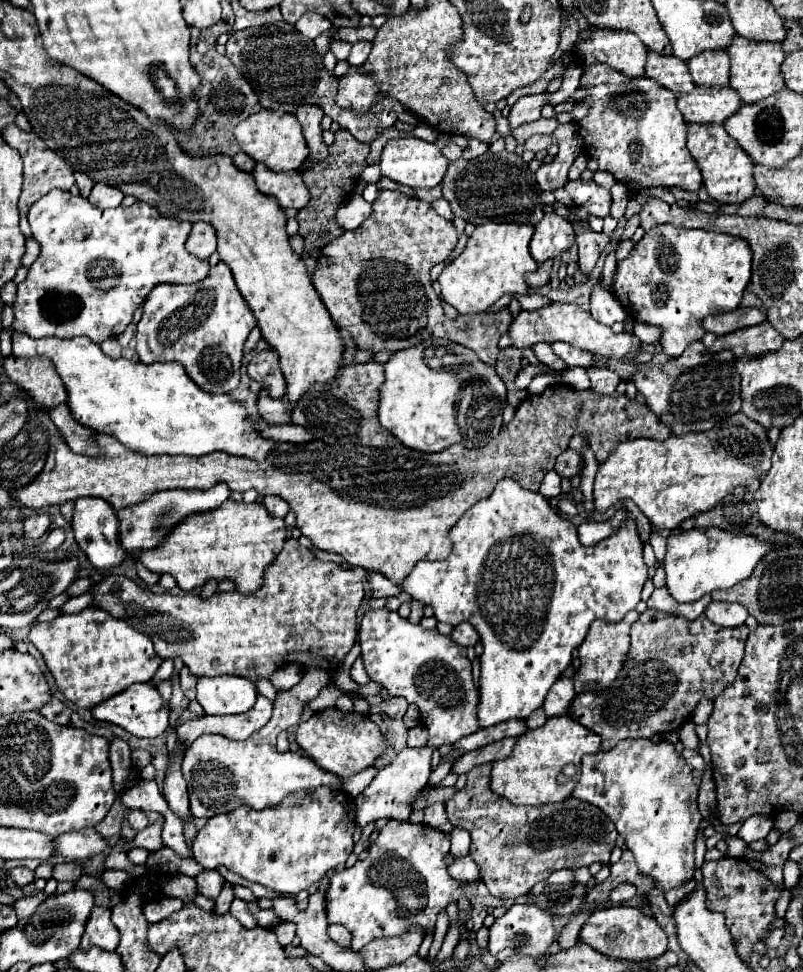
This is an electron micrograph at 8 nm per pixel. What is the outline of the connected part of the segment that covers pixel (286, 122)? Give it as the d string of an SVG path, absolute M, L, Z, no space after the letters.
M261 109L259 113L247 117L235 127L235 137L241 147L249 157L253 157L259 163L265 163L271 171L291 171L299 169L299 165L307 159L309 149L305 145L305 139L301 135L301 125L295 115L289 113L275 113Z

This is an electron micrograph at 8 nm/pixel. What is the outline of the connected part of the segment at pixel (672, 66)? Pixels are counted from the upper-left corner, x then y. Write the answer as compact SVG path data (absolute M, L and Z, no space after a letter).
M649 51L647 63L645 63L647 77L655 79L659 85L671 89L675 95L693 91L695 83L689 77L687 63L673 57L673 55L661 55L655 51Z

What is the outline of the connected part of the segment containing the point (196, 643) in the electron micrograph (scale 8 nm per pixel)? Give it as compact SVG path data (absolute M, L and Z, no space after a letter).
M287 539L281 553L265 569L263 585L257 593L213 593L203 599L195 593L171 595L171 593L151 593L149 589L139 587L133 579L123 575L107 573L99 583L95 583L89 593L93 595L93 607L111 613L117 619L127 621L137 631L145 633L161 659L181 659L189 671L197 677L207 675L239 675L255 681L255 677L269 677L277 667L285 663L299 663L303 667L321 667L329 673L335 673L343 657L355 645L357 623L355 615L365 597L363 591L363 569L343 569L335 563L319 561L309 549L301 547L297 539Z

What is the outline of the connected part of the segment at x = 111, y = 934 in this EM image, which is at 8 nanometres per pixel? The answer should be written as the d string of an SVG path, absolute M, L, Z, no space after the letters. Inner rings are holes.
M93 907L93 913L89 915L89 921L85 923L85 933L81 937L79 949L89 949L93 945L115 951L119 943L119 931L111 923L111 909L107 907Z

